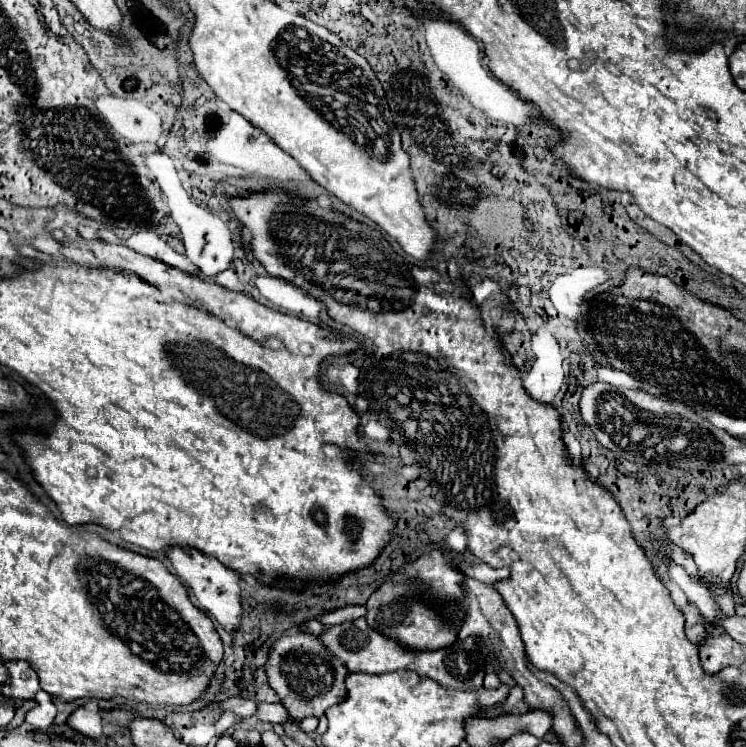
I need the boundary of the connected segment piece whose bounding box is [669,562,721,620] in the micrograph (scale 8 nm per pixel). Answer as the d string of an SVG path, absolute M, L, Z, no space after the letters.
M669 564L669 576L673 582L677 582L681 586L681 590L687 594L689 602L693 602L699 612L705 616L705 618L717 618L717 614L721 612L719 604L715 602L715 596L711 590L707 590L707 586L701 586L697 580L693 580L681 566L677 564Z

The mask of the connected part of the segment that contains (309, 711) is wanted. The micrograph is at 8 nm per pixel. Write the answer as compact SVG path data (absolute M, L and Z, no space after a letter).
M287 630L275 642L267 662L269 684L295 720L303 720L305 716L321 716L329 706L343 702L347 696L347 674L349 672L343 660L335 658L335 654L331 654L331 650L327 650L317 636L299 630Z

